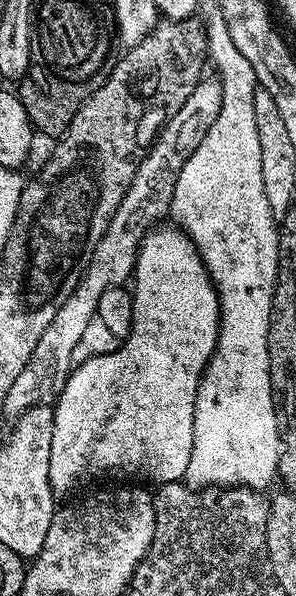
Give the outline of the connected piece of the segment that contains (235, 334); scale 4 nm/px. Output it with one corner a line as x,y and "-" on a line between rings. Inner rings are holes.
204,29
207,39
207,56
210,64
215,64
221,80
222,87
222,107
217,115
217,119
209,131
206,132
205,139
193,151
187,162
183,164
178,179
175,181
175,190
171,200
170,216
174,224
186,233
189,240
195,244
195,249
201,255
205,267
211,272
211,281
215,284
215,290
219,293
219,342
209,359
207,369
203,373
203,378
197,391
197,403
193,411
193,455
189,455
189,467
187,468
186,484
190,488
198,491
208,487
246,487
256,491
266,490
266,485
271,480
275,481
278,474
279,439
277,427
277,415
274,413
273,395
270,391
269,383
269,352
266,336
269,330
270,304
273,303
273,293
275,280
278,279
278,239
279,226
273,219
273,211
269,211
269,199
265,199
265,187
261,176
261,143
258,142
257,123
254,118
255,93
258,89
258,81
253,72
253,67
249,64
249,59
238,51
230,38
229,31
215,29

